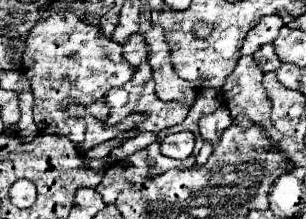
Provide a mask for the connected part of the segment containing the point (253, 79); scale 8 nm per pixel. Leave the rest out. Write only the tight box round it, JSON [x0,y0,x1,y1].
[221,57,281,141]

